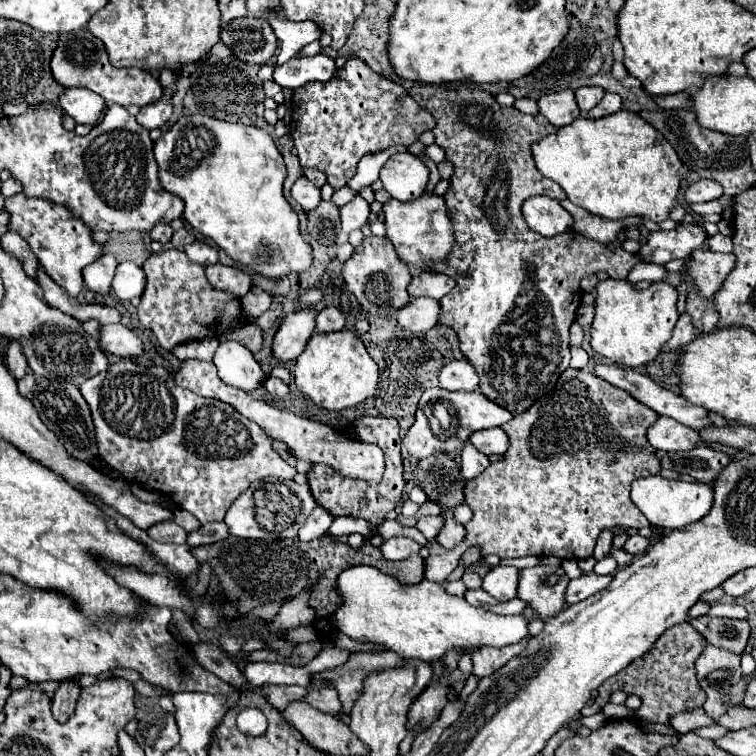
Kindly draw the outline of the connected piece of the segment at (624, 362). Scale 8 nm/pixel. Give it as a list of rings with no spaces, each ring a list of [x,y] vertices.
[[[602,280],[596,290],[596,318],[590,328],[592,350],[620,366],[646,366],[652,362],[666,340],[672,336],[678,320],[676,290],[670,284],[650,284],[648,290],[634,290],[628,280]]]

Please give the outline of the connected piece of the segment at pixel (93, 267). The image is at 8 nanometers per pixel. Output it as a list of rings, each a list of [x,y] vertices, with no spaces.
[[[102,254],[98,262],[92,262],[90,266],[84,268],[84,282],[86,288],[92,290],[94,294],[106,296],[112,290],[112,278],[118,262],[112,254]]]

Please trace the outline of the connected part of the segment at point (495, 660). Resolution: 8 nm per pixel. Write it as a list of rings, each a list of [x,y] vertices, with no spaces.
[[[524,638],[524,640],[518,642],[518,644],[506,646],[506,648],[490,648],[490,646],[486,646],[486,648],[482,648],[482,650],[472,652],[472,662],[474,662],[472,674],[474,674],[476,678],[486,678],[486,676],[494,674],[494,672],[496,672],[498,668],[502,668],[510,658],[518,656],[518,654],[524,650],[526,640],[528,640],[528,638]]]

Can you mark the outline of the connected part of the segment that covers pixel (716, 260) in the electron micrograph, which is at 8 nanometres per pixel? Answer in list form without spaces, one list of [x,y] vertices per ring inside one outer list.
[[[698,248],[694,250],[694,254],[690,254],[684,268],[686,274],[692,278],[694,286],[698,288],[698,294],[702,298],[710,298],[720,290],[724,278],[732,272],[734,264],[734,254],[718,254],[708,248]]]

